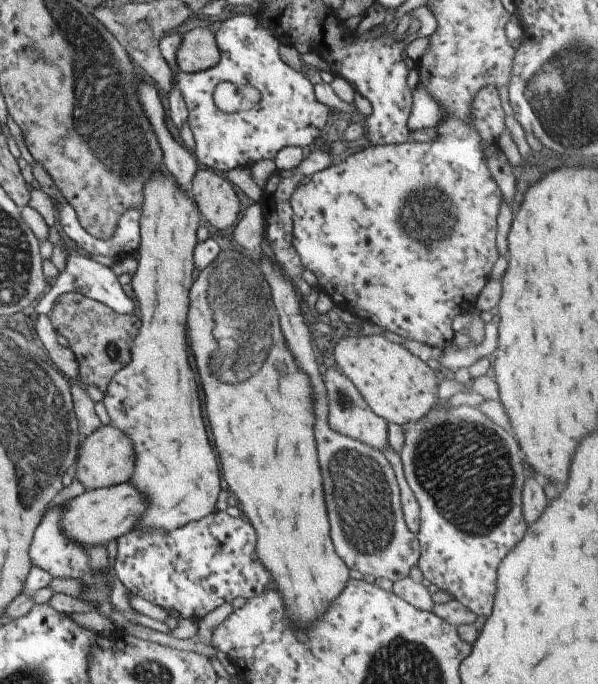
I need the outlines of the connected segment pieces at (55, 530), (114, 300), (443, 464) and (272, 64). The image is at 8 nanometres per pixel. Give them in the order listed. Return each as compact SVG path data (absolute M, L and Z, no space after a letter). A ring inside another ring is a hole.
M62 504L62 506L52 507L45 512L41 524L34 531L29 555L33 560L33 566L38 565L54 578L82 579L84 574L90 574L91 572L89 556L84 548L82 548L82 544L78 544L76 540L66 538L66 534L62 534L60 522L62 522L64 510L66 510L66 505Z
M71 243L66 244L66 252L68 252L68 260L66 260L66 268L51 282L50 291L43 295L39 304L35 307L38 314L49 314L52 310L57 297L65 293L78 293L90 299L102 302L106 306L110 306L112 310L120 312L120 314L135 314L134 302L124 293L119 284L118 277L112 272L108 266L104 266L91 258L88 253L80 251Z
M446 404L434 406L422 420L401 427L406 436L400 453L402 467L420 506L420 530L416 536L421 550L417 566L426 580L450 593L476 617L488 618L498 592L498 566L526 532L520 500L526 474L520 446L514 436L494 424L484 412L466 404L452 408L446 408Z
M240 14L236 17L219 22L213 28L214 40L220 52L218 64L208 70L186 73L182 71L175 79L180 89L180 94L186 102L189 117L188 125L196 141L194 156L206 168L223 174L233 168L251 168L260 161L273 161L280 150L296 146L303 148L319 140L328 122L328 107L316 100L313 84L306 79L306 75L298 72L282 62L278 52L279 40L266 28L260 26L260 20L253 14ZM220 82L232 82L234 86L254 86L260 90L258 102L250 110L242 109L240 112L226 114L216 108L212 100L212 92Z

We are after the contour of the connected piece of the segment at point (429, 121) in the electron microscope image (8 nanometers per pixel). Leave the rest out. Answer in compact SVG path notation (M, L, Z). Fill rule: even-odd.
M423 86L412 89L412 112L407 122L410 132L423 128L434 128L444 118L444 109L428 94Z

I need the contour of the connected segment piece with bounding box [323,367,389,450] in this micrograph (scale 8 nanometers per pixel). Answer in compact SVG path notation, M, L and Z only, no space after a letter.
M329 367L326 374L323 376L324 388L326 388L326 398L328 398L328 409L330 416L328 416L328 424L344 434L350 436L355 440L360 440L364 444L370 444L374 448L384 449L384 446L389 442L387 439L388 424L384 418L377 416L370 410L370 406L366 404L366 400L362 398L362 394L358 392L358 388L338 370Z

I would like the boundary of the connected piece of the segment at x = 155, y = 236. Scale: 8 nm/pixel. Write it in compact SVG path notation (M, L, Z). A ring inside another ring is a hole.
M165 170L150 174L150 180L144 184L144 202L140 211L141 241L136 251L138 270L132 276L130 284L140 307L140 330L130 350L130 362L112 376L103 403L110 416L109 425L124 432L134 446L136 464L134 474L128 482L148 502L148 508L134 524L134 530L172 532L215 512L218 495L222 491L218 458L206 434L198 384L188 360L190 347L186 342L186 320L194 274L192 270L195 268L193 251L197 244L197 230L204 223L204 218L194 199L186 194Z

